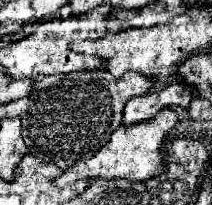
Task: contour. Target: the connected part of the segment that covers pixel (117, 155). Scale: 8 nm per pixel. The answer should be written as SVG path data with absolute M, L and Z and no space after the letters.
M171 107L161 109L153 119L149 121L141 121L135 125L121 125L117 131L113 131L109 143L105 143L97 155L93 155L89 161L85 163L77 163L73 167L69 167L61 179L57 179L57 185L69 185L77 179L95 179L95 177L103 177L103 179L131 179L131 181L147 181L151 177L157 177L165 171L165 159L161 155L161 147L169 135L171 129L175 129L179 125L179 117Z

